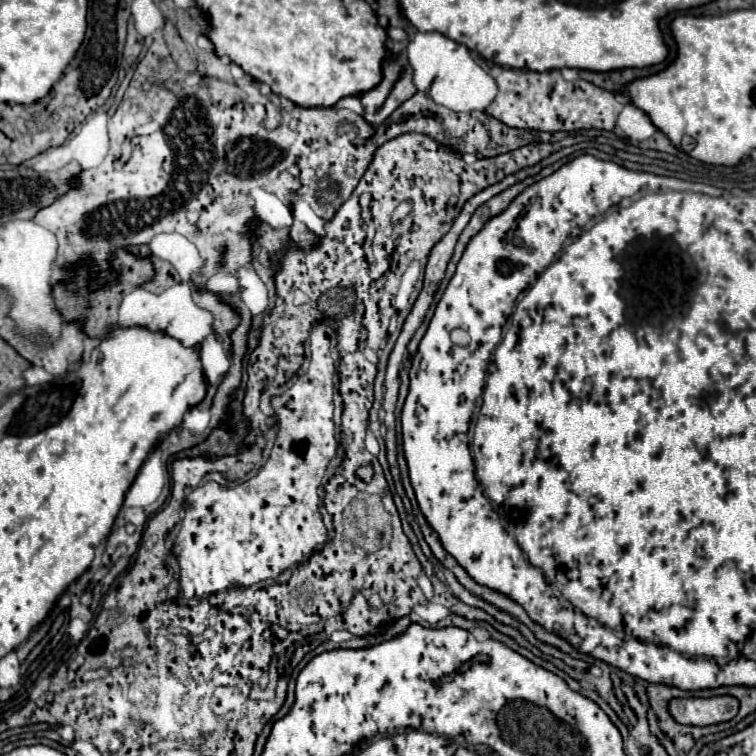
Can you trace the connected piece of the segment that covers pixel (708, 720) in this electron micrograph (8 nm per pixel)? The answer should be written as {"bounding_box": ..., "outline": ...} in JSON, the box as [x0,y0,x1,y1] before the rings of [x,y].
{"bounding_box":[669,696,739,726],"outline":[[[735,696],[675,698],[669,704],[669,712],[679,724],[709,726],[735,718],[739,712],[739,700]]]}

